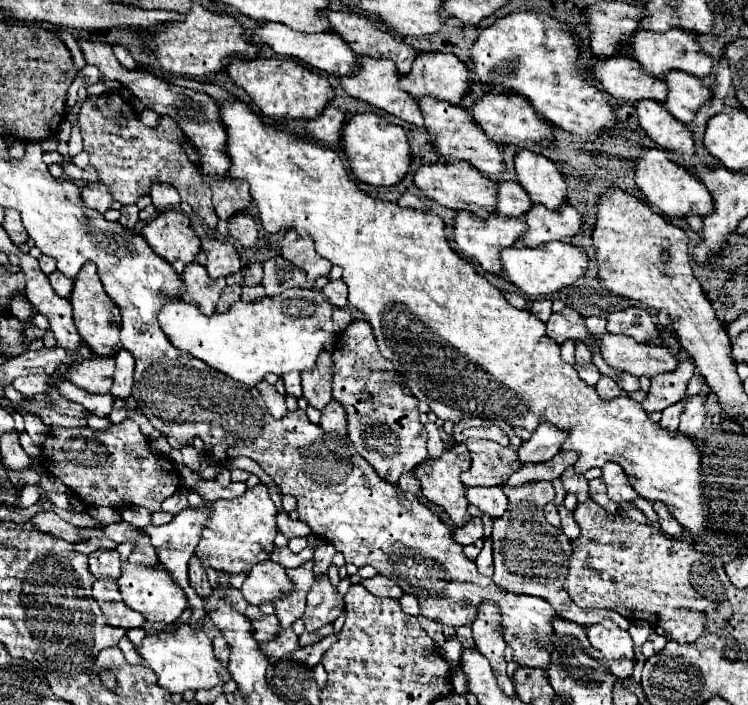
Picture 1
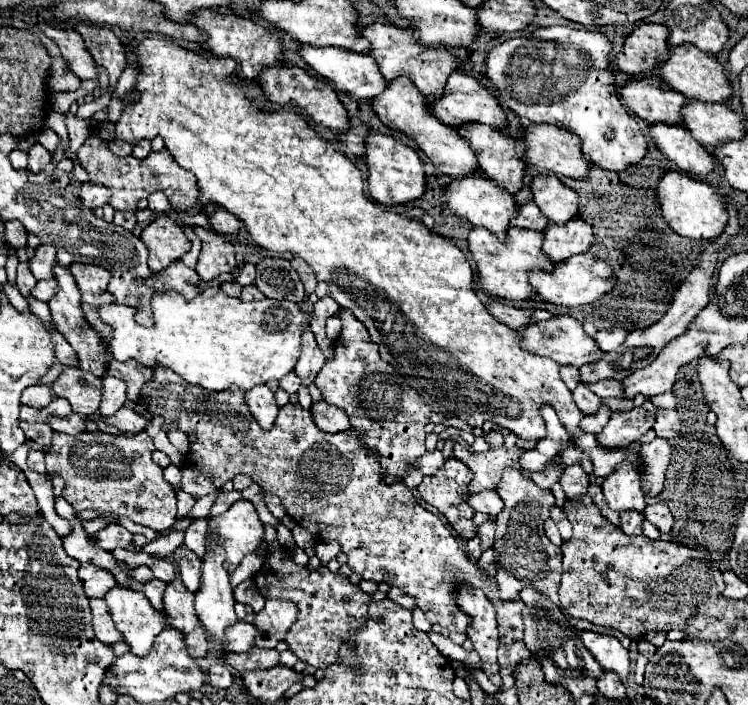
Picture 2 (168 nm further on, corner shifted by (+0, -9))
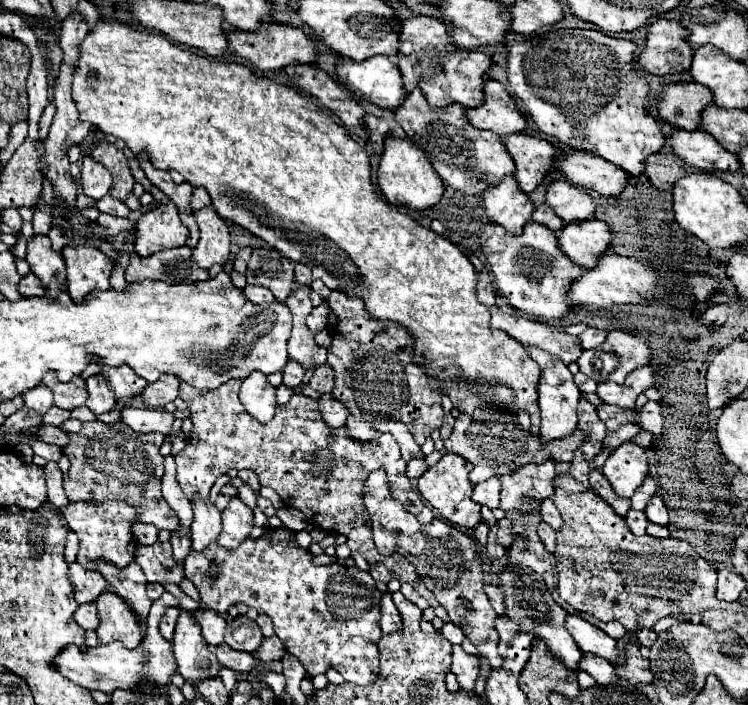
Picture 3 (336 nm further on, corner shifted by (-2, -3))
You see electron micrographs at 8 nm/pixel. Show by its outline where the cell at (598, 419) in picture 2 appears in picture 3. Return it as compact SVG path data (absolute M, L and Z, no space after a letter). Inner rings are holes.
M476 409L472 415L460 413L456 417L452 435L444 441L444 449L450 453L462 455L464 459L468 459L474 465L474 469L470 471L470 481L476 485L490 477L508 475L510 471L518 469L526 463L542 463L546 459L554 459L556 462L571 462L572 451L575 447L580 447L582 439L584 439L584 433L576 429L566 439L550 441L544 447L538 437L532 437L530 415L526 411L520 411L518 415L514 415L510 411L498 411L498 409Z

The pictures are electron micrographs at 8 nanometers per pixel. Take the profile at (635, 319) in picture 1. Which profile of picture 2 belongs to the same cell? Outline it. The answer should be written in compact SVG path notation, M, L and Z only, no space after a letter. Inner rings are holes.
M612 327L608 331L598 331L594 335L594 339L602 351L618 349L622 345L622 341L626 341L626 337L628 337L628 329L624 329L624 327Z

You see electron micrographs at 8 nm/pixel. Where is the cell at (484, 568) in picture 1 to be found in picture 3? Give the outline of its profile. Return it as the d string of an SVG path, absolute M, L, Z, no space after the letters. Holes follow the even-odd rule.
M494 525L492 527L492 531L490 531L490 539L488 539L488 557L490 559L500 559L500 557L504 557L506 555L506 549L502 547L502 545L498 545L498 541L496 541L496 533L498 533L498 525Z

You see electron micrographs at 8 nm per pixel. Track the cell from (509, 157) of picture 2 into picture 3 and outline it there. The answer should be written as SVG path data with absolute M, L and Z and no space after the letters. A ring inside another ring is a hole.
M508 135L508 153L516 163L516 179L524 193L532 193L542 179L554 169L556 147L546 139L532 135Z

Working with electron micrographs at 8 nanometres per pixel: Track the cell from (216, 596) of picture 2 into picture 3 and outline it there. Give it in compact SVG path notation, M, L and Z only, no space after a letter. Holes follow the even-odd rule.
M198 495L190 497L194 521L190 525L190 539L194 551L204 551L212 541L218 539L222 531L220 511L210 499L198 499Z

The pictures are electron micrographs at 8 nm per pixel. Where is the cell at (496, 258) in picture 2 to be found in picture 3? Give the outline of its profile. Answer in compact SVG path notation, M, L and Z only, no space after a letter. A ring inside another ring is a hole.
M530 221L524 227L524 233L512 235L504 231L504 227L490 223L480 239L486 241L482 241L482 251L496 277L498 293L508 299L508 305L532 319L542 317L546 321L562 319L572 311L572 305L568 303L568 289L574 279L582 277L584 269L562 255L554 231Z

